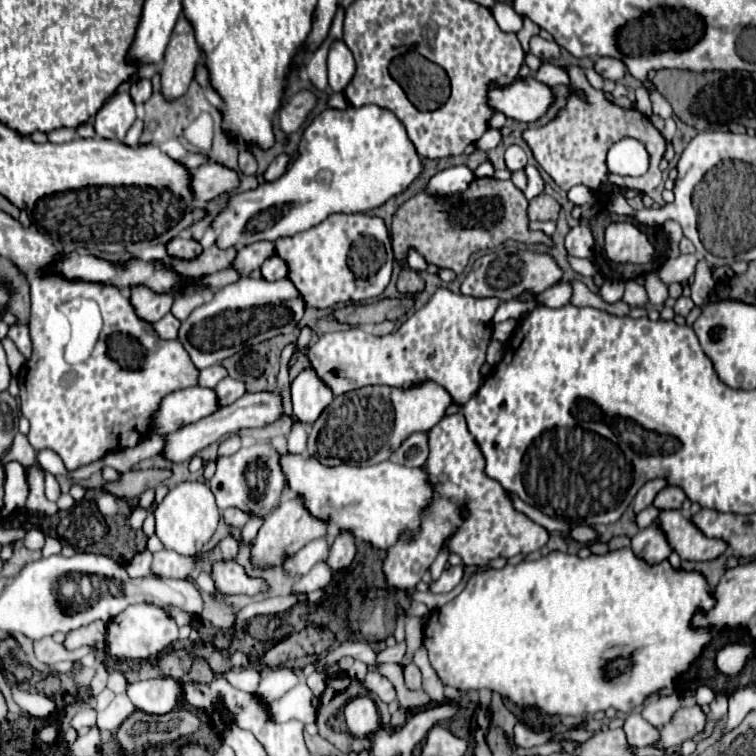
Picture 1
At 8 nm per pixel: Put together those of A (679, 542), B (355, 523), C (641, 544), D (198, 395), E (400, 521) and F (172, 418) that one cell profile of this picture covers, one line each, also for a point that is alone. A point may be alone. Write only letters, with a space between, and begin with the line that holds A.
A
B E
C
D F

